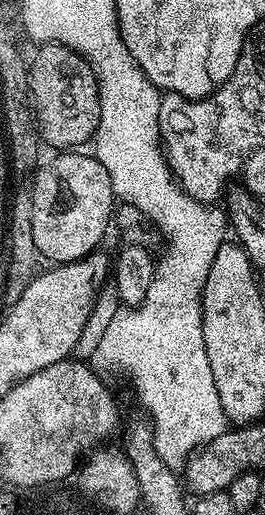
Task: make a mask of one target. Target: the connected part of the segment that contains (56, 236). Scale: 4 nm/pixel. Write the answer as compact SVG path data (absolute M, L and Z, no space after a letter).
M63 151L42 162L34 172L32 183L33 199L33 243L35 252L47 263L68 265L70 261L80 261L100 248L99 240L107 233L107 225L112 224L117 198L113 183L109 183L109 171L101 167L99 160L87 151Z

